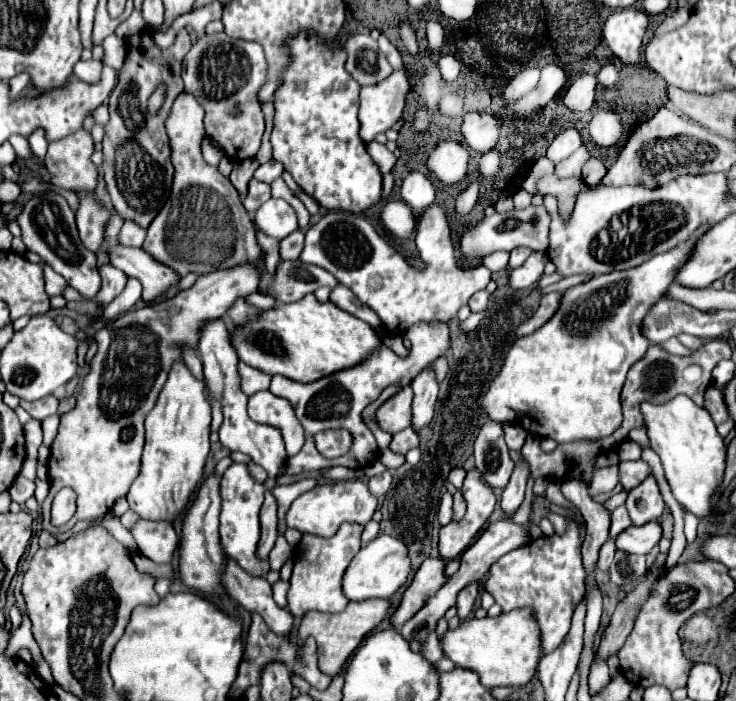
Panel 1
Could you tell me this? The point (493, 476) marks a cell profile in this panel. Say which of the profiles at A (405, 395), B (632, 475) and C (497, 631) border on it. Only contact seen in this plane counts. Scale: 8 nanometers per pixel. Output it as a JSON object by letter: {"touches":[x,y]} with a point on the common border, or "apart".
{"A":"apart","B":"apart","C":"apart"}

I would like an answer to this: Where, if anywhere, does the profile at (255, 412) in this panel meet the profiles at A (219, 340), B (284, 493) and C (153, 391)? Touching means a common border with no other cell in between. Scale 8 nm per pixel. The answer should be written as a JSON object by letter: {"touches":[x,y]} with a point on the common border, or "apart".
{"A":{"touches":[266,425]},"B":"apart","C":"apart"}

